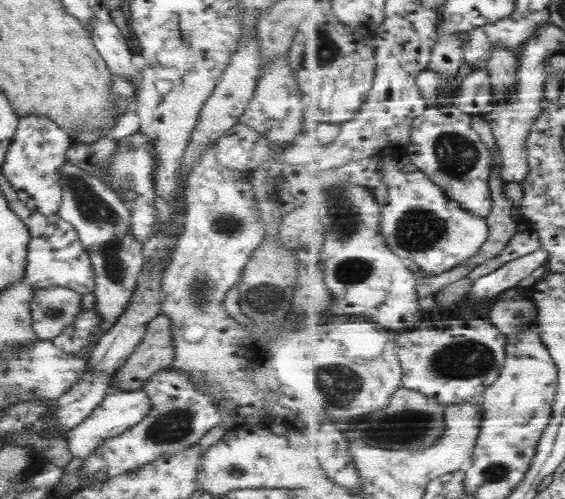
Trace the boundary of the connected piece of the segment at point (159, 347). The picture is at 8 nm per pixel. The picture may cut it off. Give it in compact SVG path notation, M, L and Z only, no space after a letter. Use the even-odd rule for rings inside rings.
M161 314L147 323L145 336L137 349L113 375L114 391L139 392L153 373L172 365L176 351L170 326L170 320Z

